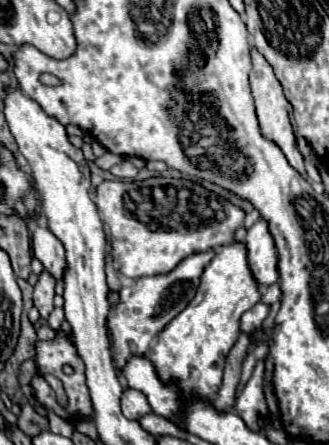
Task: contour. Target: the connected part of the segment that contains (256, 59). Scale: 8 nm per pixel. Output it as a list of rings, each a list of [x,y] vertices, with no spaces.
[[[252,49],[252,65],[254,67],[252,67],[252,73],[250,73],[250,85],[252,85],[252,97],[256,101],[256,115],[258,115],[258,121],[260,121],[260,133],[266,139],[274,141],[282,149],[282,153],[286,155],[288,163],[300,175],[306,177],[304,159],[302,159],[302,155],[300,155],[300,151],[296,147],[296,139],[294,139],[294,131],[292,131],[292,123],[290,123],[290,111],[292,111],[292,107],[290,107],[290,103],[286,101],[286,97],[282,93],[282,85],[278,83],[276,75],[274,75],[274,71],[270,67],[270,63],[266,63],[266,59],[256,49]]]

